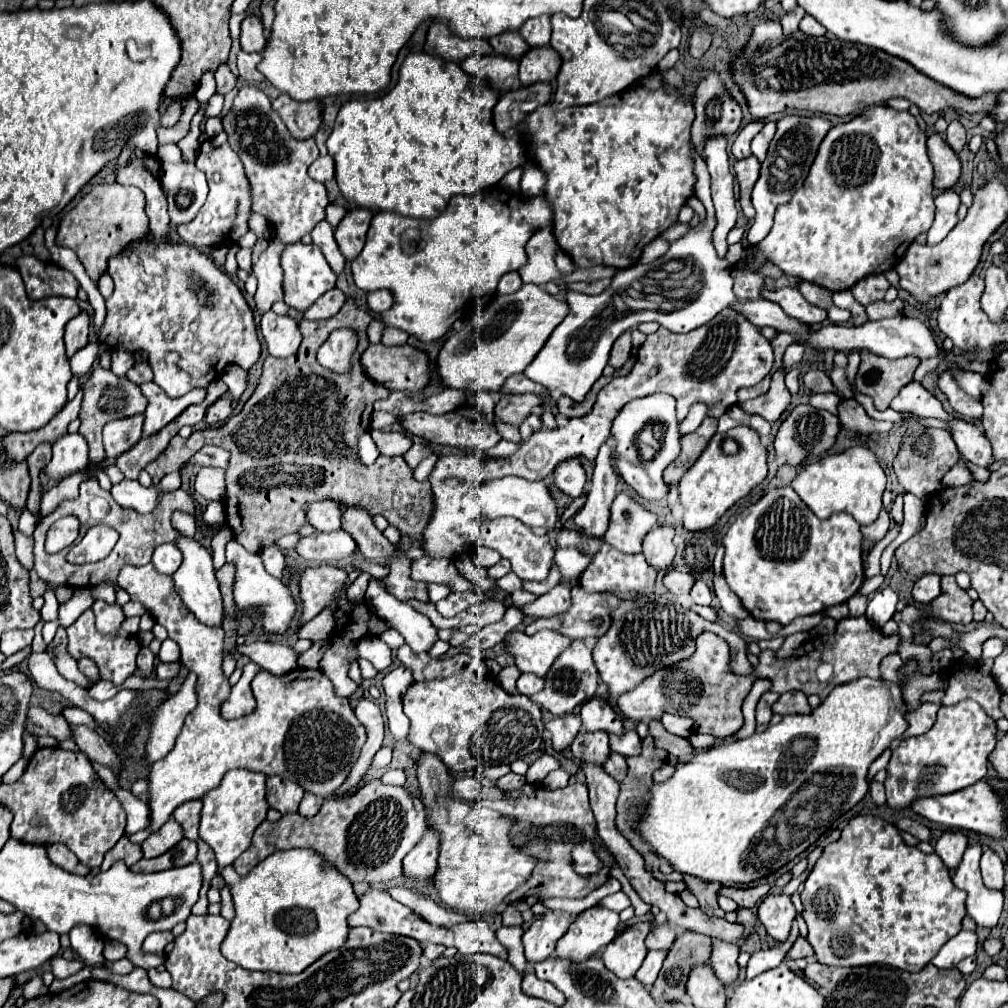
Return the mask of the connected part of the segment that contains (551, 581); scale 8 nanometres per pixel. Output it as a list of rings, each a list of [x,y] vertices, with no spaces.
[[[554,566],[552,574],[544,582],[524,582],[524,590],[532,592],[536,596],[542,596],[542,594],[550,592],[558,582],[560,582],[560,572],[558,572],[558,566]]]

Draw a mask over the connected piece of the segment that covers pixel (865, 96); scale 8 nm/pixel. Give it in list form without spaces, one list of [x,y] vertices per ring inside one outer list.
[[[766,20],[754,26],[746,50],[736,60],[734,80],[744,90],[754,120],[764,120],[768,114],[782,112],[784,108],[818,110],[846,116],[858,108],[884,104],[896,96],[910,100],[926,114],[934,114],[944,108],[956,108],[968,114],[992,114],[998,106],[998,94],[968,98],[928,78],[910,62],[898,56],[890,56],[882,50],[862,44],[842,42],[834,34],[812,38],[802,32],[794,32],[784,36],[780,22],[774,20]]]

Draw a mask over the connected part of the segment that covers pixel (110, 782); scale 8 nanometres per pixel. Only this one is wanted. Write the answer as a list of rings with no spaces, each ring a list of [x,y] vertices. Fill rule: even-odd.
[[[92,760],[92,766],[94,770],[98,772],[98,775],[104,782],[104,785],[106,786],[106,788],[110,790],[115,790],[120,787],[116,776],[108,767],[102,766],[101,764],[98,764],[97,762],[94,762],[93,760]]]

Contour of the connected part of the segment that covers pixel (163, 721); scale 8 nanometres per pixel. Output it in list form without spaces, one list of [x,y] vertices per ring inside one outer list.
[[[188,672],[178,692],[172,694],[164,702],[164,706],[156,710],[150,730],[150,740],[146,744],[150,762],[164,758],[172,750],[186,716],[194,710],[194,706],[198,706],[198,676]]]

